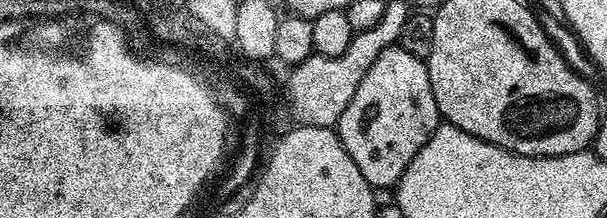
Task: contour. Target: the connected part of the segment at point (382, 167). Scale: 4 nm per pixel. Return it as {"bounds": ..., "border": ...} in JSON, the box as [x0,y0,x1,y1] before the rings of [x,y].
{"bounds":[337,47,440,191],"border":[[[392,47],[381,51],[373,67],[365,71],[361,87],[357,87],[353,99],[349,99],[349,107],[341,115],[337,132],[345,151],[357,163],[357,171],[365,175],[372,189],[387,191],[399,184],[413,155],[425,147],[440,124],[426,60]]]}

